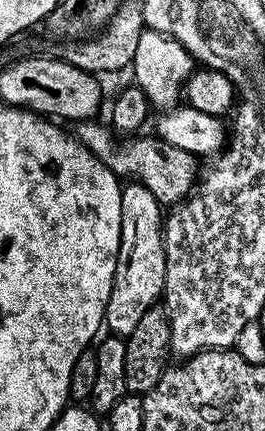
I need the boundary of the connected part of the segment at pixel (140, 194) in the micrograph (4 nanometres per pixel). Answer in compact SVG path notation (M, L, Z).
M129 183L122 188L121 191L121 242L119 243L119 255L115 263L115 279L111 287L111 295L107 299L107 307L105 308L104 328L110 334L116 335L122 339L129 337L131 331L135 331L139 319L143 319L143 315L147 315L149 309L154 308L162 300L165 292L165 235L163 232L163 207L155 199L155 195L151 195L151 191L147 191L147 187L143 187L140 183Z

